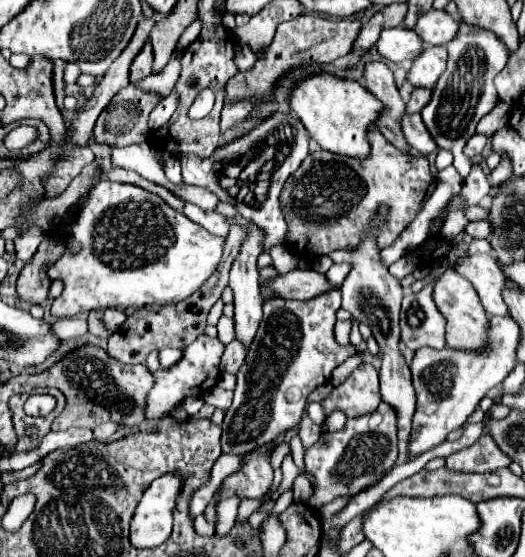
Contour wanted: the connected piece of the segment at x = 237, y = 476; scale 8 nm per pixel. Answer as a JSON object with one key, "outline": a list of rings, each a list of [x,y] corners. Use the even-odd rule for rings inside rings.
{"outline":[[[262,445],[250,453],[242,455],[242,467],[226,477],[212,501],[208,503],[204,515],[206,521],[216,527],[218,523],[218,505],[222,499],[238,497],[240,501],[244,499],[256,499],[266,495],[266,491],[272,485],[272,467],[270,467],[270,445]]]}

